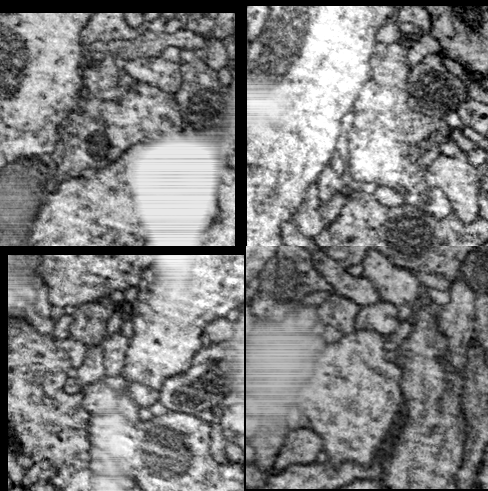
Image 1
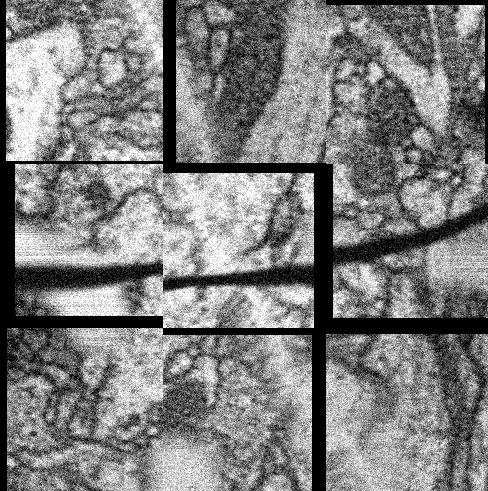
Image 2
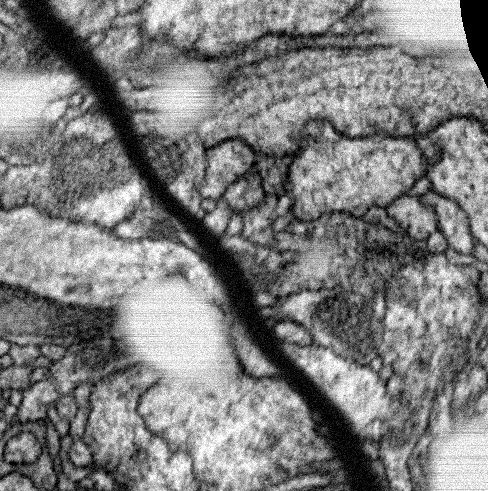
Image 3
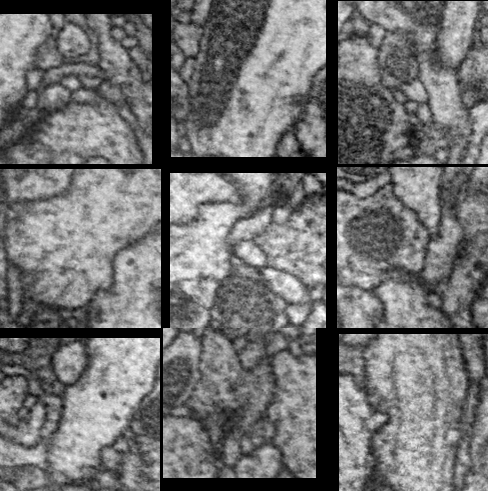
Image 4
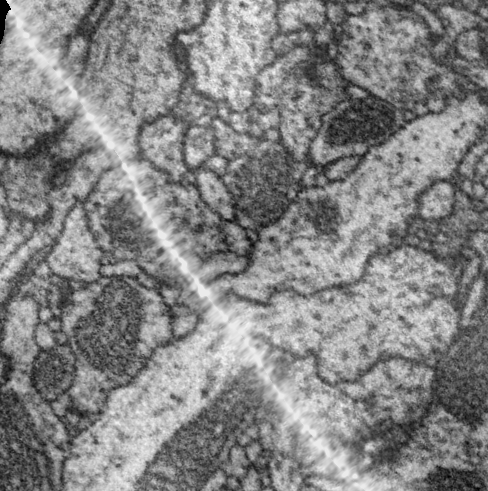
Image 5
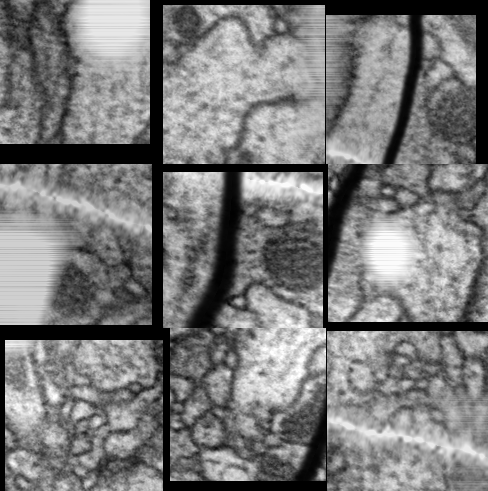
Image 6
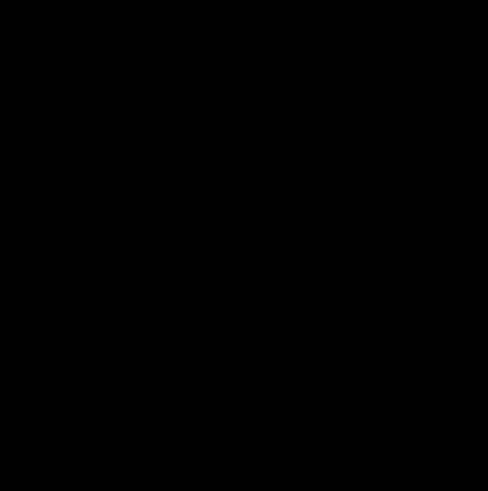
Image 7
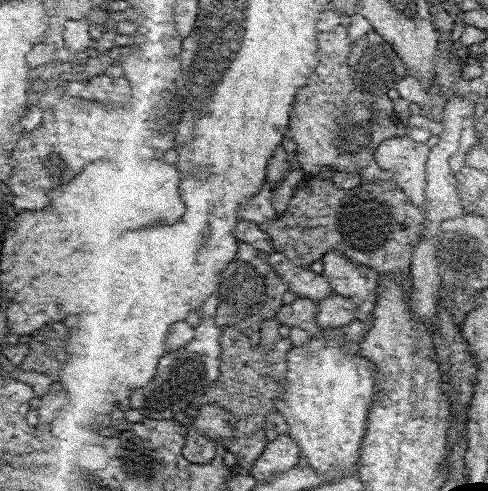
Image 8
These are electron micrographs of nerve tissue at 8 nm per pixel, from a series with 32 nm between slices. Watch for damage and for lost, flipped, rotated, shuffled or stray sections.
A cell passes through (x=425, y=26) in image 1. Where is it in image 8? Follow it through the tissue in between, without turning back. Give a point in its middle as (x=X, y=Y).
(x=346, y=5)

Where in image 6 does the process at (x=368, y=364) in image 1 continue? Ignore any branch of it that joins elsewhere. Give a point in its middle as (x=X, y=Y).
(x=434, y=261)

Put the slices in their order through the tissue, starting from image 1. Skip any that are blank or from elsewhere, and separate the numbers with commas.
1, 6, 8, 2, 3, 5, 4

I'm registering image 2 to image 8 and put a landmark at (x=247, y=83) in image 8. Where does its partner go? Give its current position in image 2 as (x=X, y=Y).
(x=278, y=126)

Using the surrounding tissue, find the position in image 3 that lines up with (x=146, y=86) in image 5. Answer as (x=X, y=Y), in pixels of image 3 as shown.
(x=268, y=123)

